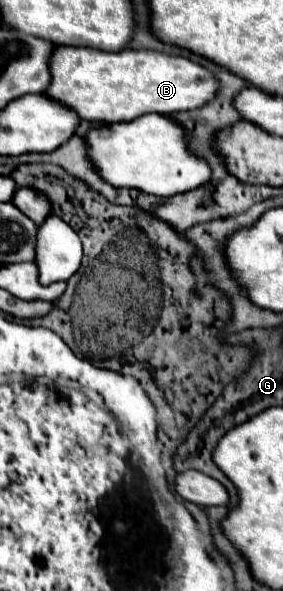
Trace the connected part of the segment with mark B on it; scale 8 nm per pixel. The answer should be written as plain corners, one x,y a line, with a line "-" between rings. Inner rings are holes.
57,46
49,58
51,82
45,96
75,110
87,122
125,122
143,114
171,114
195,110
217,92
217,80
199,64
151,50
101,52
93,48

